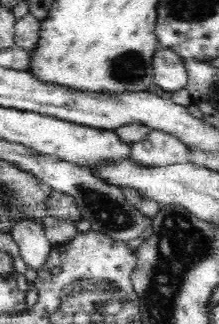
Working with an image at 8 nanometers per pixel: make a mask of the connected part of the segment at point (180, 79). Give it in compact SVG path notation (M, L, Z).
M159 46L153 55L154 83L161 89L173 93L186 87L188 74L184 61L165 46Z

